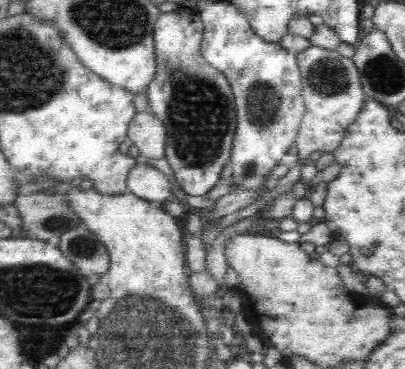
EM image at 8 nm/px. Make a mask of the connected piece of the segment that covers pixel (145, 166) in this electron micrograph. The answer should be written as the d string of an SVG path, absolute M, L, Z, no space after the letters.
M148 163L135 164L130 170L127 186L136 197L147 202L159 204L171 199L171 187L166 176Z

